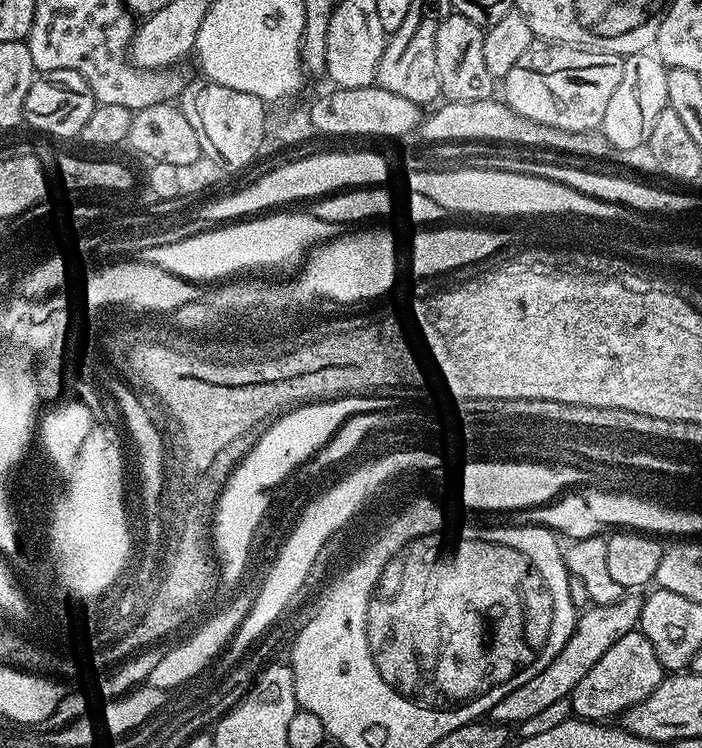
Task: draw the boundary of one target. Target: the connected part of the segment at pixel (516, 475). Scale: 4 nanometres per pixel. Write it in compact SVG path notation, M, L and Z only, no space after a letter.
M552 462L532 463L520 468L493 468L493 464L468 467L458 495L466 507L485 508L488 512L504 512L507 508L534 508L537 504L546 504L557 499L565 490L575 489L579 485L576 483L583 478L583 470L562 467L566 466L557 466Z

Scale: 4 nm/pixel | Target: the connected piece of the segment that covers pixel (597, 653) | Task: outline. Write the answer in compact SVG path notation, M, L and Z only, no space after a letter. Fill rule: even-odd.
M625 594L613 604L585 607L577 615L574 630L566 646L562 646L562 650L554 658L554 662L550 662L550 666L546 666L542 674L534 674L534 678L530 678L526 686L518 686L518 690L508 692L506 698L499 700L490 709L491 719L505 726L519 726L526 722L526 718L547 710L554 702L569 699L574 686L578 686L578 682L582 682L582 678L590 674L594 662L598 662L598 658L602 658L602 654L606 654L606 650L610 650L610 646L614 646L614 642L618 642L622 634L633 631L639 625L641 603L639 595Z

